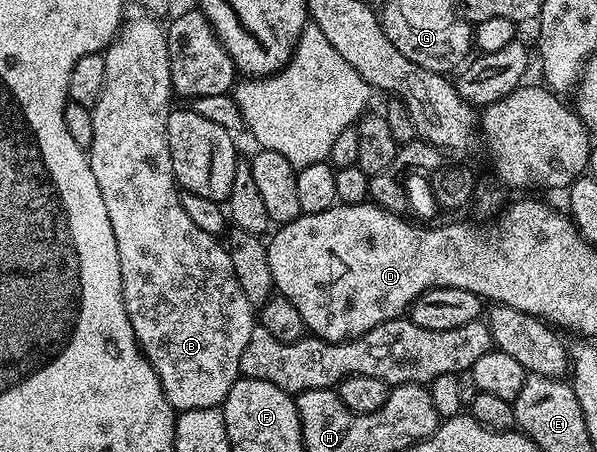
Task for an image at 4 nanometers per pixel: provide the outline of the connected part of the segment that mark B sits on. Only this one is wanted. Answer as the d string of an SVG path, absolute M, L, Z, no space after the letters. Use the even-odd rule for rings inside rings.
M139 16L143 18L128 17L120 26L118 34L115 39L111 41L110 46L107 47L103 54L105 60L105 88L101 88L101 100L97 100L97 104L91 110L93 116L93 140L89 147L89 157L91 159L91 167L93 168L93 176L97 176L97 188L101 188L101 200L105 200L105 212L109 212L109 224L113 228L113 240L117 240L117 256L121 260L121 280L123 281L123 299L125 300L125 312L129 316L129 324L133 324L133 332L135 339L139 342L139 349L142 350L143 355L149 360L149 364L157 372L157 376L161 380L161 388L167 397L167 403L170 404L172 410L182 412L185 410L192 410L193 408L213 408L214 406L222 407L225 396L229 396L229 388L233 388L233 384L239 379L239 361L241 360L241 352L245 352L245 344L249 344L249 336L257 328L257 314L256 311L249 304L249 300L245 300L245 292L241 292L241 284L237 284L237 276L233 272L233 260L229 253L228 247L216 235L209 232L201 232L201 228L197 228L197 224L193 224L193 220L189 220L185 208L181 208L181 200L179 199L181 190L175 180L175 173L173 172L173 160L169 156L169 140L167 139L167 121L173 109L173 91L171 89L171 73L169 72L169 48L167 47L167 36L162 25L158 26L156 19L151 16Z

